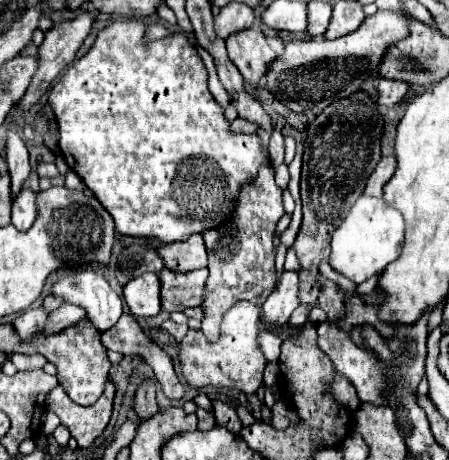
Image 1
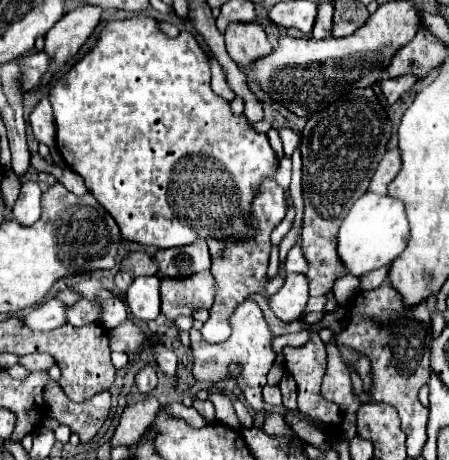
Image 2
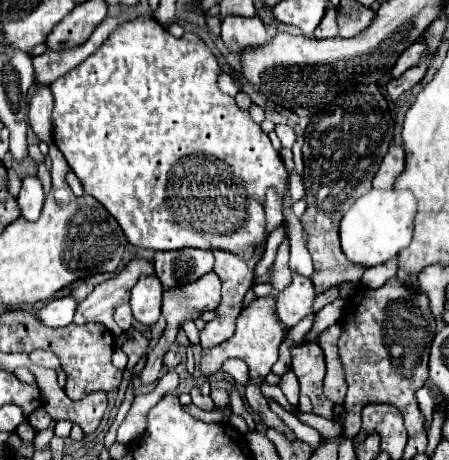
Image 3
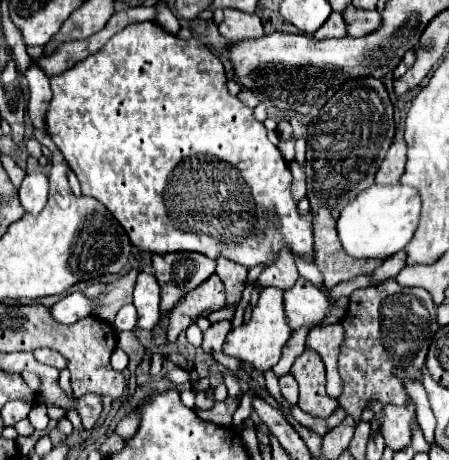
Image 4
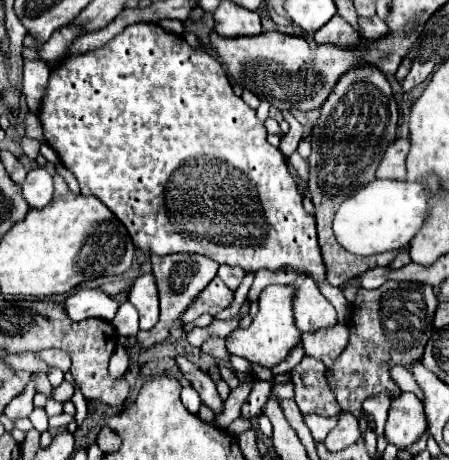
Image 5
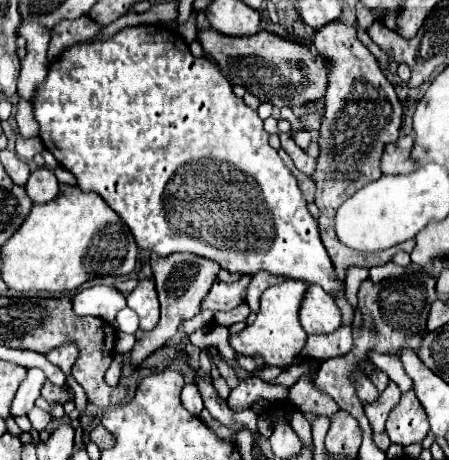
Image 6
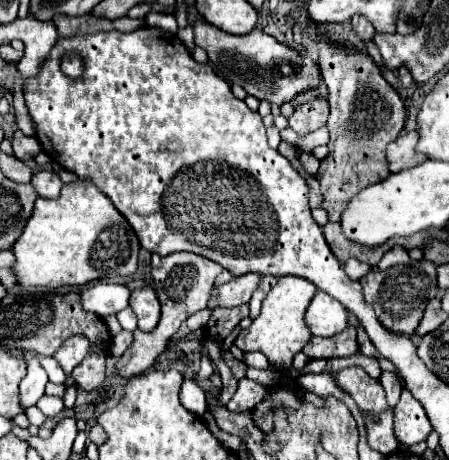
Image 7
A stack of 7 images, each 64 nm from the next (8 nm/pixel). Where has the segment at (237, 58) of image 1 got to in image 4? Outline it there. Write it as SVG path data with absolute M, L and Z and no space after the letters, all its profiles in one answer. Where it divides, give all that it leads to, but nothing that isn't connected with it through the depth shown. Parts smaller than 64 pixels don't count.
M232 8L224 10L224 20L218 26L218 30L228 42L240 42L244 38L250 40L250 38L264 36L262 22L256 14L246 14L246 12L232 10Z

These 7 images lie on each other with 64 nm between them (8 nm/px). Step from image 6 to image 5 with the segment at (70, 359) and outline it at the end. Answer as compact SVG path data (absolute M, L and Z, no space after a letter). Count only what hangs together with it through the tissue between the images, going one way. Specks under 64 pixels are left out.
M44 350L44 352L38 352L36 354L40 360L44 360L48 366L54 366L54 368L60 368L62 372L68 372L70 370L70 356L64 352L64 350Z

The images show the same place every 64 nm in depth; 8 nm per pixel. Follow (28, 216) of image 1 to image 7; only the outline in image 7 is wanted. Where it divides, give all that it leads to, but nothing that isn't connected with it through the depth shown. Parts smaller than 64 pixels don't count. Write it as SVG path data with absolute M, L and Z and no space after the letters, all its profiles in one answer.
M42 170L42 172L36 172L30 180L30 184L34 186L36 194L40 198L56 198L60 196L60 188L62 188L62 180L58 178L56 172L52 170Z

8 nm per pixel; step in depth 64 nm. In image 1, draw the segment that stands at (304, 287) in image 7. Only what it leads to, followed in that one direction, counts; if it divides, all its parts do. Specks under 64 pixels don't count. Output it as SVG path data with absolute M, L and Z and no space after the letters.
M250 302L234 304L220 324L220 338L210 342L202 330L188 330L188 334L176 342L182 370L186 384L192 388L204 386L222 386L222 388L238 388L244 394L254 394L262 384L262 372L266 366L266 358L262 356L256 334L262 330L258 306Z

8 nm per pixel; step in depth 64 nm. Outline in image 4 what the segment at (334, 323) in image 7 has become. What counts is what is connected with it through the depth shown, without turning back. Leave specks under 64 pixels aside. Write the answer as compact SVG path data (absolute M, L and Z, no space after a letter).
M302 276L292 288L284 290L284 314L288 316L288 326L292 330L300 326L314 328L326 316L328 306L326 294Z

